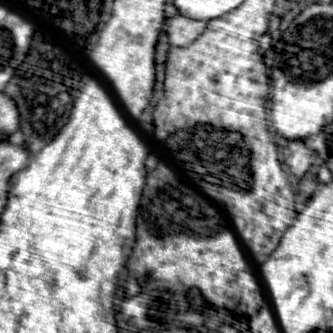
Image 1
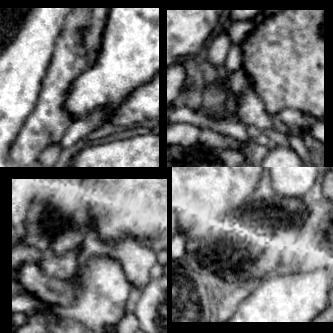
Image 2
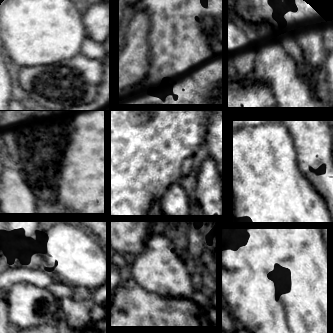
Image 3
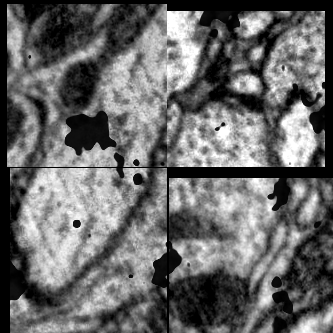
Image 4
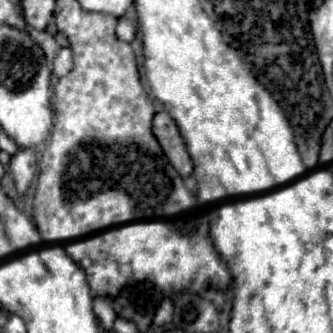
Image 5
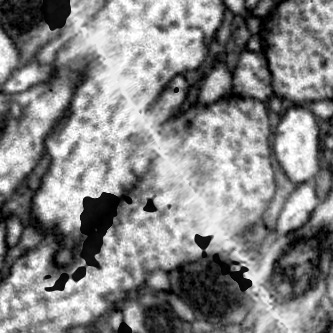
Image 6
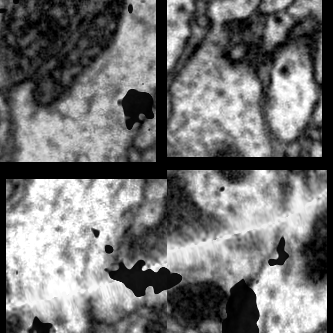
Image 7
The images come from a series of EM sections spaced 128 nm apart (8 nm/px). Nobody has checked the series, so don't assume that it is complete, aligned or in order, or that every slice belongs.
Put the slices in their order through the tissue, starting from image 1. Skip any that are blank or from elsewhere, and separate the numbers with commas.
1, 5, 7, 4, 6, 3, 2

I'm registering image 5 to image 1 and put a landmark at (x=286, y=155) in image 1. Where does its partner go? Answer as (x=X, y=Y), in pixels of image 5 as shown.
(x=31, y=152)

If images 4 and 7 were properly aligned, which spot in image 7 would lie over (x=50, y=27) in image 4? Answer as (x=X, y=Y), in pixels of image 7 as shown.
(x=27, y=20)

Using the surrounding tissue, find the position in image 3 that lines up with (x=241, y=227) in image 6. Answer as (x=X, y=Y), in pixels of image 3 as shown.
(x=52, y=165)

